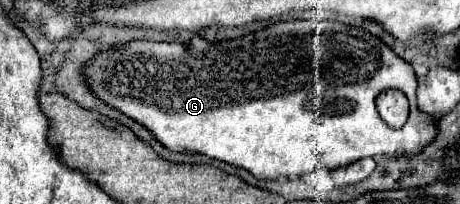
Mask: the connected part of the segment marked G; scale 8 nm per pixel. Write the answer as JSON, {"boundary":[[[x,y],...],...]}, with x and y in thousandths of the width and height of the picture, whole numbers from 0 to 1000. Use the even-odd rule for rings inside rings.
{"boundary":[[[622,103],[622,113],[596,113],[587,132],[561,142],[552,162],[526,172],[517,191],[491,191],[491,201],[470,201],[457,211],[448,201],[439,172],[422,172],[409,211],[396,201],[313,201],[313,191],[291,191],[274,221],[261,230],[235,230],[222,240],[213,270],[204,270],[204,289],[183,299],[178,319],[178,358],[183,358],[183,397],[191,417],[191,436],[222,485],[235,525],[248,525],[252,544],[265,544],[274,574],[291,583],[296,603],[304,603],[309,623],[326,632],[330,662],[339,672],[339,691],[348,691],[361,730],[370,740],[417,740],[417,750],[435,750],[435,760],[452,760],[461,779],[478,779],[487,799],[526,819],[535,838],[543,838],[557,877],[600,877],[609,858],[617,868],[657,868],[691,819],[704,828],[735,828],[735,819],[752,819],[787,770],[817,770],[817,760],[861,760],[861,750],[883,750],[883,760],[904,760],[917,740],[922,711],[939,701],[943,662],[948,662],[948,613],[935,583],[935,564],[917,554],[904,515],[904,368],[896,348],[896,328],[870,289],[839,211],[830,211],[822,181],[804,172],[800,152],[783,142],[783,132],[765,132],[752,113],[735,113],[735,103]],[[835,436],[865,436],[874,446],[887,495],[891,495],[891,564],[878,623],[870,632],[852,632],[843,623],[813,515],[813,485],[826,446]]]}

